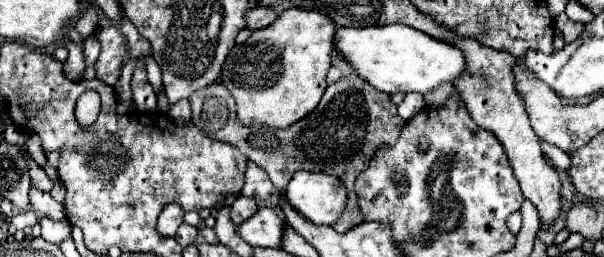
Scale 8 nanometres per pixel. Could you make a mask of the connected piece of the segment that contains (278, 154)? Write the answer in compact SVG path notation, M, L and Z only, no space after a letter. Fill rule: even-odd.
M357 75L341 77L337 83L329 85L323 93L321 103L309 115L305 115L303 119L299 119L287 129L273 129L273 127L261 127L261 125L243 127L235 117L235 101L221 83L213 83L199 91L193 91L193 95L189 97L189 103L191 103L191 113L193 113L191 121L195 123L195 127L199 127L203 135L215 141L227 141L229 145L235 145L249 161L257 163L261 169L267 171L269 179L279 191L283 191L291 175L301 169L321 171L321 173L339 177L347 189L347 205L343 213L339 215L339 219L333 223L333 229L337 233L347 233L349 229L361 223L353 183L357 175L371 161L371 155L375 153L375 149L387 143L395 143L405 123L399 117L397 107L391 103L391 97L371 87L365 79ZM209 99L225 99L227 111L229 111L227 123L225 123L225 113L217 113L217 115L223 115L223 123L221 123L221 119L211 119L209 117L211 113L203 111L203 105Z

